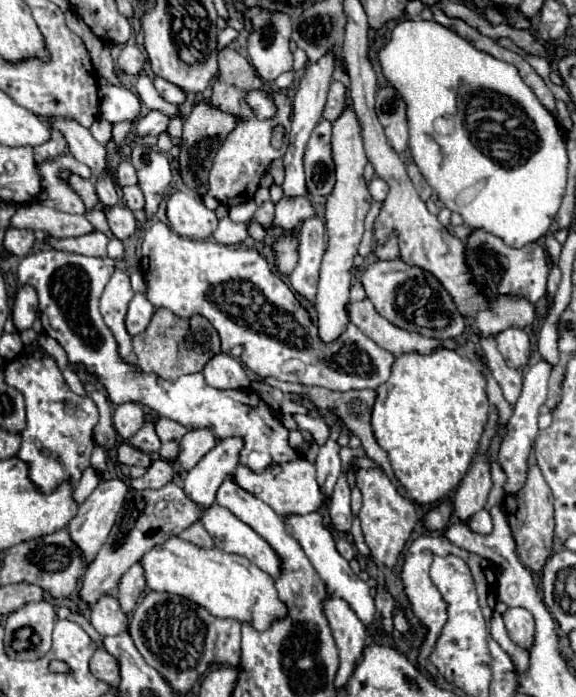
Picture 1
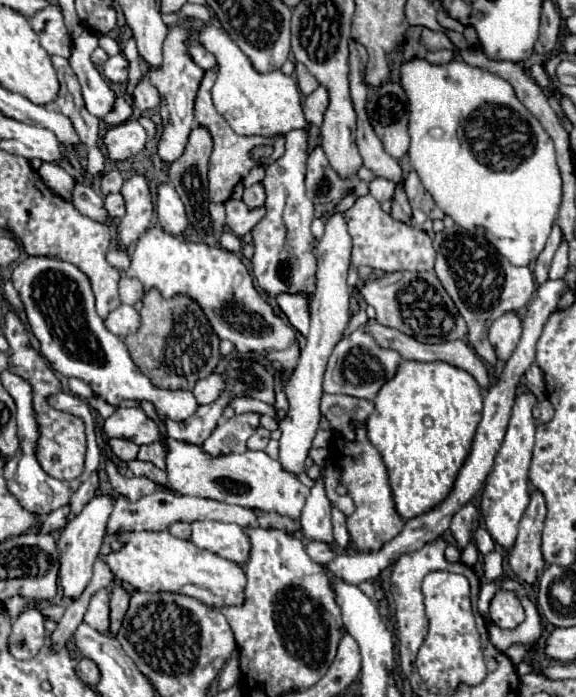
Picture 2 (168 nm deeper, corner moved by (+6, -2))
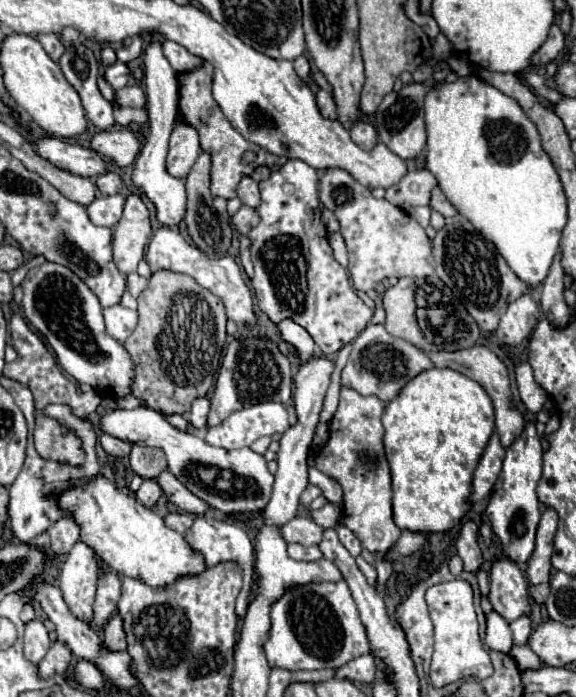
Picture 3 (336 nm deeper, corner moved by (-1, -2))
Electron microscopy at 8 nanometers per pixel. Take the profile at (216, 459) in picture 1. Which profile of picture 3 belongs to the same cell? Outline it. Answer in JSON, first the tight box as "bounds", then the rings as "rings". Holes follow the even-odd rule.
{"bounds":[206,402,288,448],"rings":[[[264,402],[232,412],[220,426],[206,430],[206,442],[218,448],[244,448],[260,436],[272,436],[288,430],[288,412],[284,404]]]}

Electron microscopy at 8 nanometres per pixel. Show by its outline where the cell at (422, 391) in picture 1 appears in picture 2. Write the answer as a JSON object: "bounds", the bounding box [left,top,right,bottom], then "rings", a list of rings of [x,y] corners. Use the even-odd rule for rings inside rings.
{"bounds":[367,362,483,520],"rings":[[[401,362],[395,378],[391,378],[375,398],[375,410],[367,418],[367,436],[371,444],[379,450],[387,474],[389,486],[393,492],[395,510],[403,520],[421,516],[435,506],[439,506],[453,488],[457,472],[461,470],[475,428],[481,420],[483,410],[483,392],[471,374],[459,370],[447,362]]]}

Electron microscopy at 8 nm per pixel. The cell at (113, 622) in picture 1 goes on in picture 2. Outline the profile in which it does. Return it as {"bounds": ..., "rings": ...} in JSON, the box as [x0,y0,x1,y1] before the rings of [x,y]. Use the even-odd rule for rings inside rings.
{"bounds":[85,590,109,632],"rings":[[[99,590],[93,594],[89,608],[85,612],[85,622],[95,628],[97,632],[107,632],[109,630],[109,594],[107,590]]]}

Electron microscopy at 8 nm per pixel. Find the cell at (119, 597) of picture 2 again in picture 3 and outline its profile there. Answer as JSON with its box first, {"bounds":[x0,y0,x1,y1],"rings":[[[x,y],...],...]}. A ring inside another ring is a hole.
{"bounds":[104,614,126,650],"rings":[[[114,614],[108,620],[108,624],[104,628],[104,644],[110,650],[124,650],[126,648],[126,634],[124,634],[124,628],[122,628],[120,614]]]}

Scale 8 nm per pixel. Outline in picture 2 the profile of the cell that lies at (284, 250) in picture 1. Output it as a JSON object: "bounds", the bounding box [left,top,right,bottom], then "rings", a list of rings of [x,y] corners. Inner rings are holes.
{"bounds":[251,130,317,302],"rings":[[[293,130],[285,136],[285,154],[265,170],[263,178],[263,188],[267,194],[265,200],[265,216],[261,222],[251,230],[253,234],[253,246],[255,254],[251,258],[251,270],[257,280],[257,286],[267,294],[267,296],[277,296],[277,294],[305,294],[307,300],[311,302],[313,290],[317,284],[315,272],[317,272],[317,256],[315,256],[315,236],[311,234],[311,222],[315,218],[315,208],[313,202],[305,194],[305,162],[307,162],[307,132],[305,130]]]}

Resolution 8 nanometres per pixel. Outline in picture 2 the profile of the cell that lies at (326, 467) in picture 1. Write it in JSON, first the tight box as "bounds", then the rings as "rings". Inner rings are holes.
{"bounds":[299,478,335,548],"rings":[[[319,478],[315,482],[315,486],[311,488],[311,494],[307,498],[307,504],[305,504],[299,520],[303,526],[303,534],[309,540],[329,542],[329,546],[335,548],[333,528],[331,528],[331,502],[325,496],[323,478]]]}

